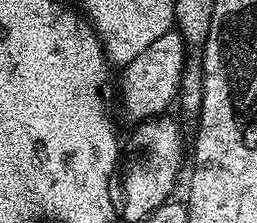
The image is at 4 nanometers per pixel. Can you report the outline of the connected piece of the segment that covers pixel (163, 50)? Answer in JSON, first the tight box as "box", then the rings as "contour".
{"box":[120,31,187,123],"contour":[[[170,31],[159,35],[147,51],[139,51],[131,63],[120,70],[121,73],[121,105],[133,123],[144,123],[150,117],[159,117],[165,109],[177,100],[177,92],[183,79],[183,71],[187,60],[187,46],[180,33]]]}

